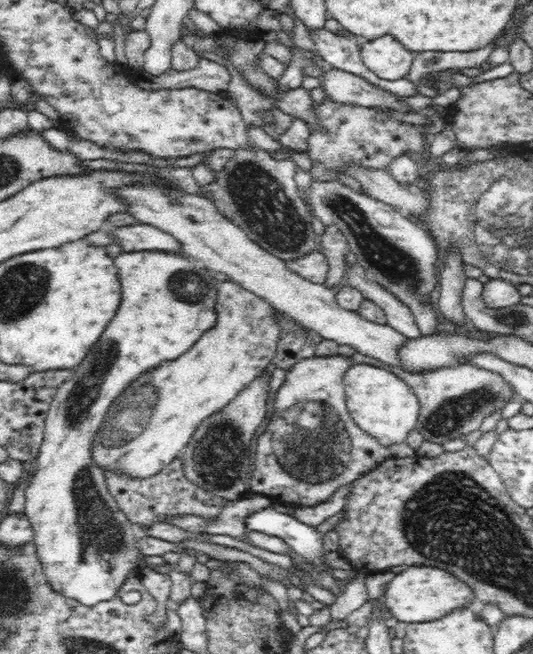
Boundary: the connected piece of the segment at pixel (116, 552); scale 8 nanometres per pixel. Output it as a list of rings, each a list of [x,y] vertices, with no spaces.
[[[145,249],[140,252],[122,252],[120,256],[116,256],[116,268],[118,268],[118,276],[120,276],[120,282],[122,282],[122,302],[120,302],[120,308],[112,320],[112,324],[108,324],[108,332],[104,332],[104,340],[100,340],[100,344],[96,344],[96,348],[92,346],[90,354],[86,356],[86,360],[79,367],[72,369],[72,376],[66,380],[58,391],[56,391],[55,398],[52,399],[51,406],[45,420],[45,434],[40,445],[39,452],[35,460],[37,461],[38,469],[33,474],[33,477],[29,480],[29,485],[25,489],[25,515],[29,518],[30,524],[33,530],[33,543],[38,548],[38,557],[43,564],[44,574],[47,574],[48,582],[51,582],[51,586],[55,588],[56,593],[62,593],[67,598],[80,602],[80,605],[84,607],[92,607],[99,603],[106,601],[112,601],[119,589],[124,585],[126,578],[133,569],[142,569],[146,565],[151,564],[151,560],[142,554],[136,547],[136,540],[140,535],[135,525],[129,520],[129,518],[120,510],[117,506],[117,502],[110,494],[108,487],[106,486],[104,469],[100,468],[95,463],[94,455],[92,455],[92,448],[94,446],[94,440],[96,434],[99,432],[100,425],[102,424],[104,415],[108,412],[110,405],[124,392],[124,388],[136,380],[138,376],[147,371],[157,368],[165,361],[177,360],[178,356],[182,356],[190,346],[192,346],[199,338],[206,332],[206,330],[212,328],[214,322],[217,320],[216,311],[213,310],[212,302],[212,274],[202,264],[202,262],[196,262],[182,253],[178,252],[164,252],[163,249]]]

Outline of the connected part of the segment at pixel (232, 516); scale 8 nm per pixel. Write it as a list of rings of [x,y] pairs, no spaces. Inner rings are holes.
[[[250,491],[243,498],[225,503],[214,517],[184,515],[166,519],[162,523],[176,525],[190,533],[225,534],[231,540],[248,532],[246,520],[251,512],[270,507],[271,503],[269,496]]]

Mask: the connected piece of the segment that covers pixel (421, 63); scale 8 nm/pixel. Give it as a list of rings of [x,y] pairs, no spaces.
[[[495,40],[489,42],[484,48],[472,52],[419,52],[415,55],[410,72],[406,78],[411,80],[416,87],[417,94],[428,98],[439,97],[440,93],[433,88],[426,87],[421,80],[424,74],[448,71],[461,68],[478,68],[486,63],[492,50],[496,48]]]

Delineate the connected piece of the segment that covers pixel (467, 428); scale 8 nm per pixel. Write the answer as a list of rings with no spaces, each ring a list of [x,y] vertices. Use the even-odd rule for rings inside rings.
[[[357,352],[350,356],[355,364],[368,364],[383,368],[402,378],[414,391],[420,403],[419,418],[416,430],[424,440],[444,444],[455,438],[463,438],[470,432],[480,428],[484,418],[496,410],[503,410],[504,404],[517,398],[515,390],[506,383],[500,374],[483,370],[472,363],[456,364],[453,367],[443,367],[426,373],[406,371],[401,367],[385,365],[376,358],[370,358]]]

